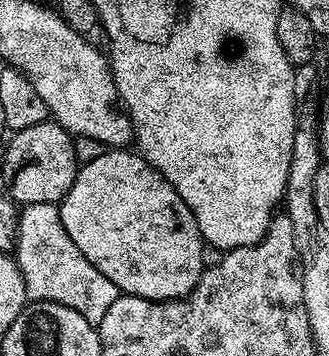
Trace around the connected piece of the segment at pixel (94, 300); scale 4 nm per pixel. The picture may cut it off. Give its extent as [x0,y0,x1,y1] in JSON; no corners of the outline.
[16,203,120,327]

